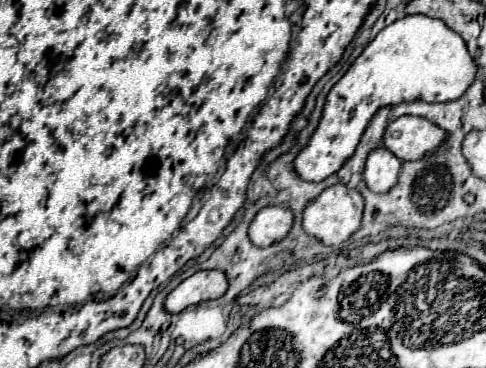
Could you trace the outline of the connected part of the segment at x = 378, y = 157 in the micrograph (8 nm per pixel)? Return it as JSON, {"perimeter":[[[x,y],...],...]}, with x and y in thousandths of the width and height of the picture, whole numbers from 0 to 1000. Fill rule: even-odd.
{"perimeter":[[[782,397],[778,408],[761,413],[745,478],[765,522],[790,527],[819,500],[823,462],[827,462],[827,435],[819,435],[798,402]]]}

